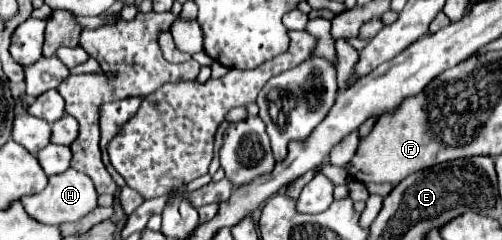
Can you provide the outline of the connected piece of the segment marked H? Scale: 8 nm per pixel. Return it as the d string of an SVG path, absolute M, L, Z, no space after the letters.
M67 170L59 176L49 176L49 184L43 192L39 194L31 194L27 198L21 198L27 214L31 214L31 218L49 218L45 222L49 224L63 224L63 222L77 222L83 216L87 216L91 210L95 210L97 204L97 192L93 186L93 180L89 176L85 176L83 172L77 170Z

